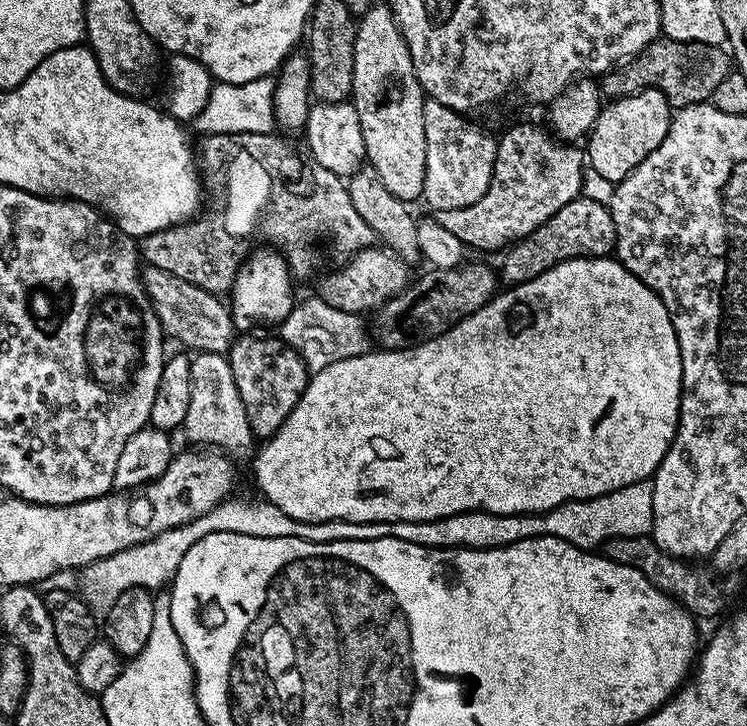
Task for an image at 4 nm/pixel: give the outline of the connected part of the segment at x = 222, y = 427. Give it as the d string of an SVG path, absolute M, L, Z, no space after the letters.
M202 352L193 355L191 362L190 410L186 410L183 426L189 441L196 446L211 446L213 449L223 450L233 457L242 455L244 448L254 443L254 437L246 418L246 406L242 406L238 386L234 386L234 374L228 365L227 355Z

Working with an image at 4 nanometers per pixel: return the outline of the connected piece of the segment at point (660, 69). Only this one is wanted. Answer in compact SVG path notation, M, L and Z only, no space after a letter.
M661 38L648 44L630 60L625 60L619 66L605 72L599 77L598 87L601 97L617 100L640 92L644 88L656 88L666 94L673 109L687 108L689 104L702 104L711 101L714 90L722 78L730 71L730 56L719 44L703 44L702 42L678 42Z

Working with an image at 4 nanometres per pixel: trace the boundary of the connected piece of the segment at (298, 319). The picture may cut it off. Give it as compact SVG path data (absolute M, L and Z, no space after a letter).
M319 298L304 300L301 304L299 301L284 319L282 339L304 359L309 373L314 373L330 366L330 362L342 362L342 358L354 358L369 351L370 332L360 320L363 319L357 313L338 310Z

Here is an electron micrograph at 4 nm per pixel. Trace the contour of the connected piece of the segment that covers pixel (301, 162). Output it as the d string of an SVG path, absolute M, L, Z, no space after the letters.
M239 132L238 134L207 134L198 144L198 171L206 207L195 218L166 230L139 237L140 259L148 268L166 270L184 278L194 286L217 294L231 293L236 271L253 251L252 238L271 246L288 263L288 270L297 281L308 280L312 272L335 270L353 260L364 248L377 243L374 230L362 222L354 202L350 202L347 183L330 174L326 166L318 166L311 156L300 152L283 135L272 132Z

